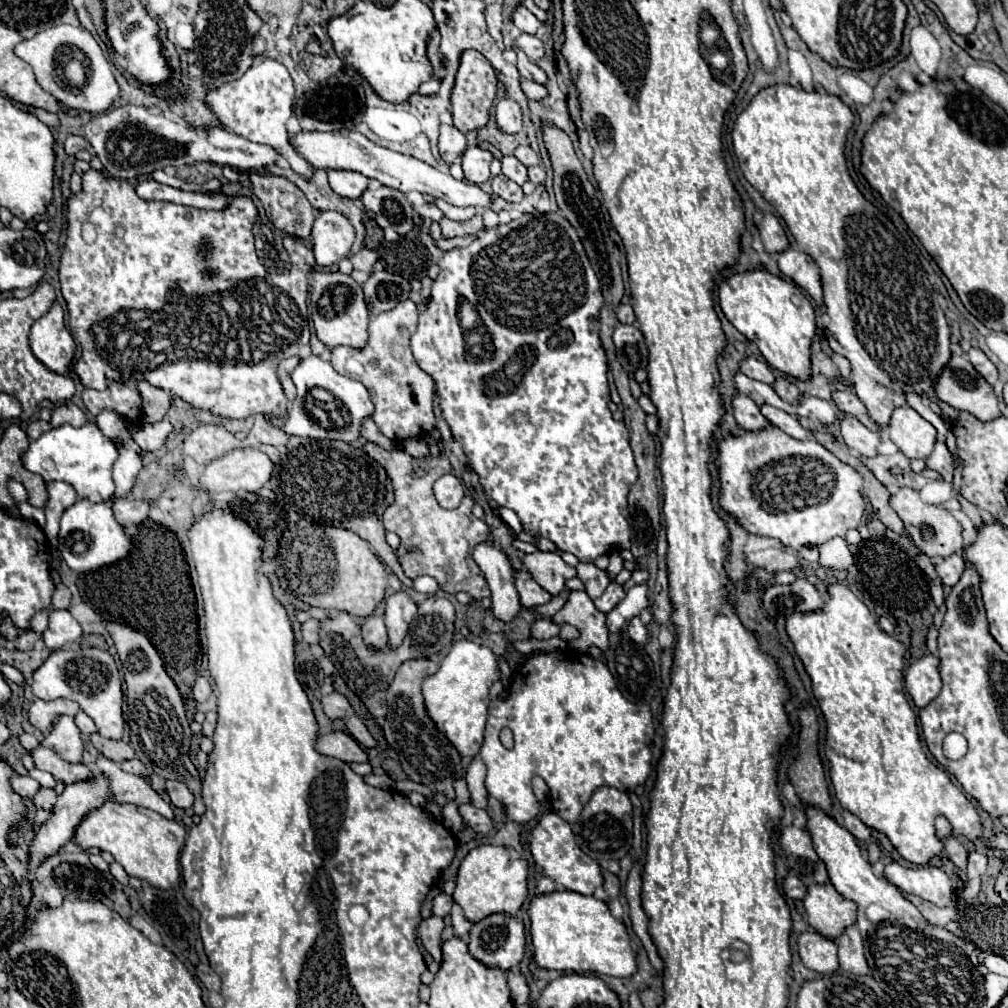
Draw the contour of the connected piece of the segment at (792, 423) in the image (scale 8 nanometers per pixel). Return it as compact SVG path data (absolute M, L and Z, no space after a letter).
M769 404L759 406L759 410L761 410L761 414L763 414L771 424L779 426L783 432L787 432L787 434L789 434L789 436L793 436L793 438L805 440L805 438L809 438L809 436L811 436L811 434L809 434L809 430L805 430L805 428L797 422L797 418L793 418L791 414L783 412L783 410L777 410L777 408L769 406Z

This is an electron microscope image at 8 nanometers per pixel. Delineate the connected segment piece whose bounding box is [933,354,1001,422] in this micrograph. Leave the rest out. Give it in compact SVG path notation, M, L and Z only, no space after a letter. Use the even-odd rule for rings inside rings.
M951 354L951 360L945 364L945 370L941 370L941 374L935 378L933 386L935 386L935 394L941 402L949 404L955 410L965 410L965 412L973 414L981 422L993 420L1001 414L997 408L997 398L993 394L993 388L985 382L985 378L981 378L981 374L977 374L977 370L971 366L971 362L959 354Z

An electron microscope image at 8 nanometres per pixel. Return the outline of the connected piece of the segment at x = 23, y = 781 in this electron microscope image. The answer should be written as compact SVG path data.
M15 774L15 776L9 780L9 784L11 784L11 788L13 788L19 796L23 796L23 798L33 798L33 794L39 790L39 782L33 780L33 778L29 778L29 776L19 776L19 774Z

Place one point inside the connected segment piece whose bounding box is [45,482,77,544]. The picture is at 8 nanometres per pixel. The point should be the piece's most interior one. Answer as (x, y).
(61, 496)

